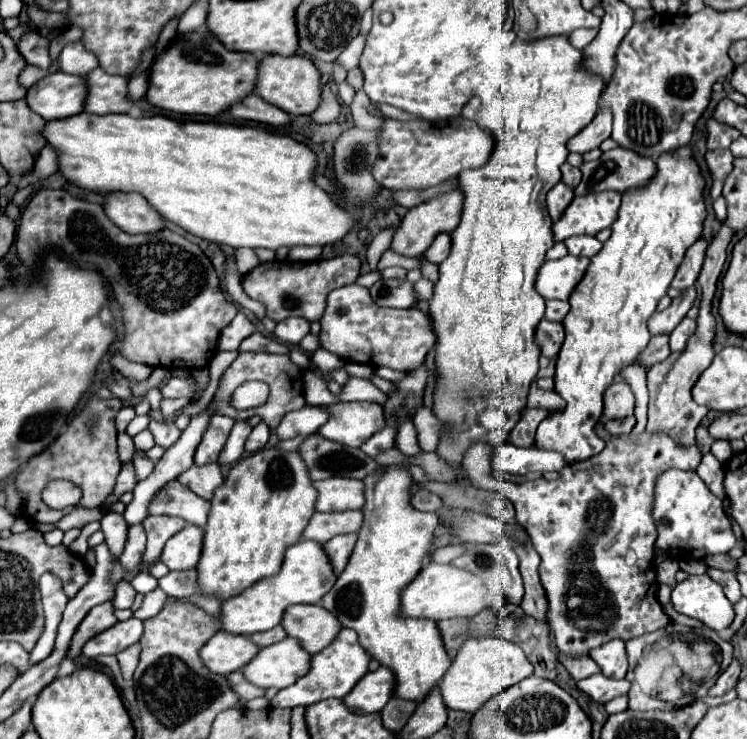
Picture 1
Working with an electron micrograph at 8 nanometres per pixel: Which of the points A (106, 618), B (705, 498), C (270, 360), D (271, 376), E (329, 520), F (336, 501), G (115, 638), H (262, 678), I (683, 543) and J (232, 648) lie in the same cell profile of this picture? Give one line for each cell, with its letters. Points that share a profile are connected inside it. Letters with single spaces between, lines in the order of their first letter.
A
B I
C D
E
F
G
H
J

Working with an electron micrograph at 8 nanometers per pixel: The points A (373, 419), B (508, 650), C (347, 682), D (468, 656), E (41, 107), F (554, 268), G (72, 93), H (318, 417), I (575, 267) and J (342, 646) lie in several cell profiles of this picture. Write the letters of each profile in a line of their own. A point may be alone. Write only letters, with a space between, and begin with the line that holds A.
A
B D
C J
E G
F I
H

